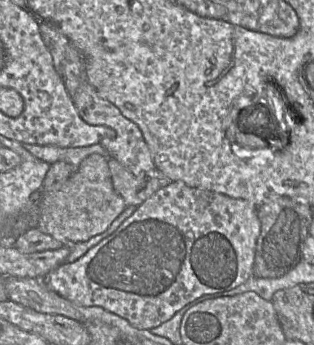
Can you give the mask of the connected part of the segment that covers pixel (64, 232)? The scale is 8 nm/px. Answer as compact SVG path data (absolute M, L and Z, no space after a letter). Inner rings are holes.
M90 154L59 189L42 192L37 228L65 245L105 232L127 207L113 187L108 159L105 155Z

